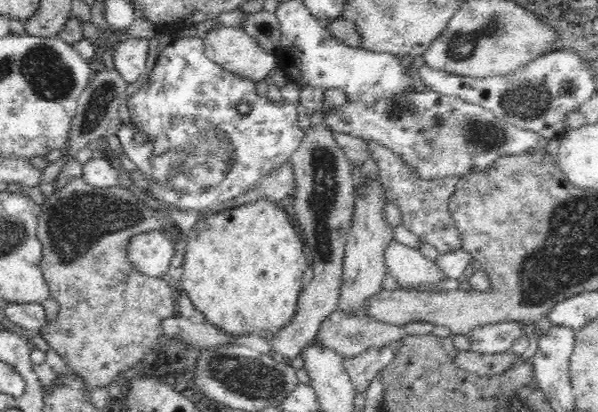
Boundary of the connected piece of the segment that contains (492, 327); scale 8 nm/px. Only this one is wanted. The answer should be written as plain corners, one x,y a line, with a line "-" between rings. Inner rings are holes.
515,319
479,325
469,334
471,350
483,354
503,354
503,352
511,351
513,343
526,336
525,325
526,323

